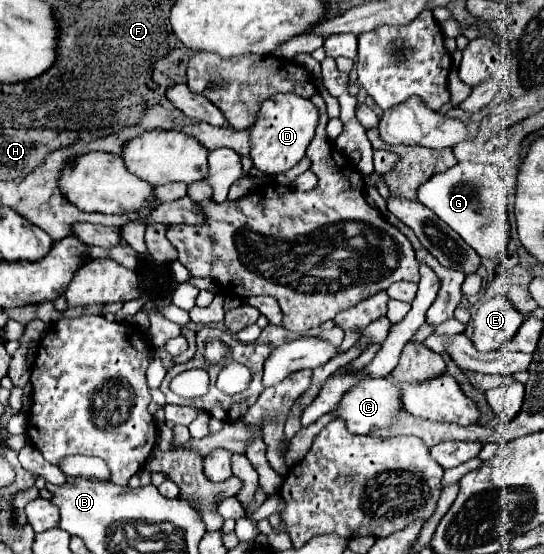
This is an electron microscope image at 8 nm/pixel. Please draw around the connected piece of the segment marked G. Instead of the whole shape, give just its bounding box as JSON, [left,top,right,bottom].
[418,162,510,258]

